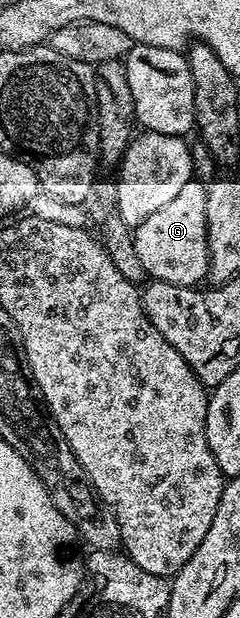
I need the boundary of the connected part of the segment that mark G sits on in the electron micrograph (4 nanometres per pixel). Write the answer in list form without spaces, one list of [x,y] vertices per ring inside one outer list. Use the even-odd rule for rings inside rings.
[[[197,179],[183,183],[179,195],[170,199],[159,211],[147,215],[143,223],[139,223],[132,230],[135,252],[139,262],[145,268],[146,274],[154,281],[166,281],[172,285],[182,287],[200,286],[200,281],[206,280],[209,272],[209,244],[207,243],[207,199],[205,198],[206,186],[200,185]]]

